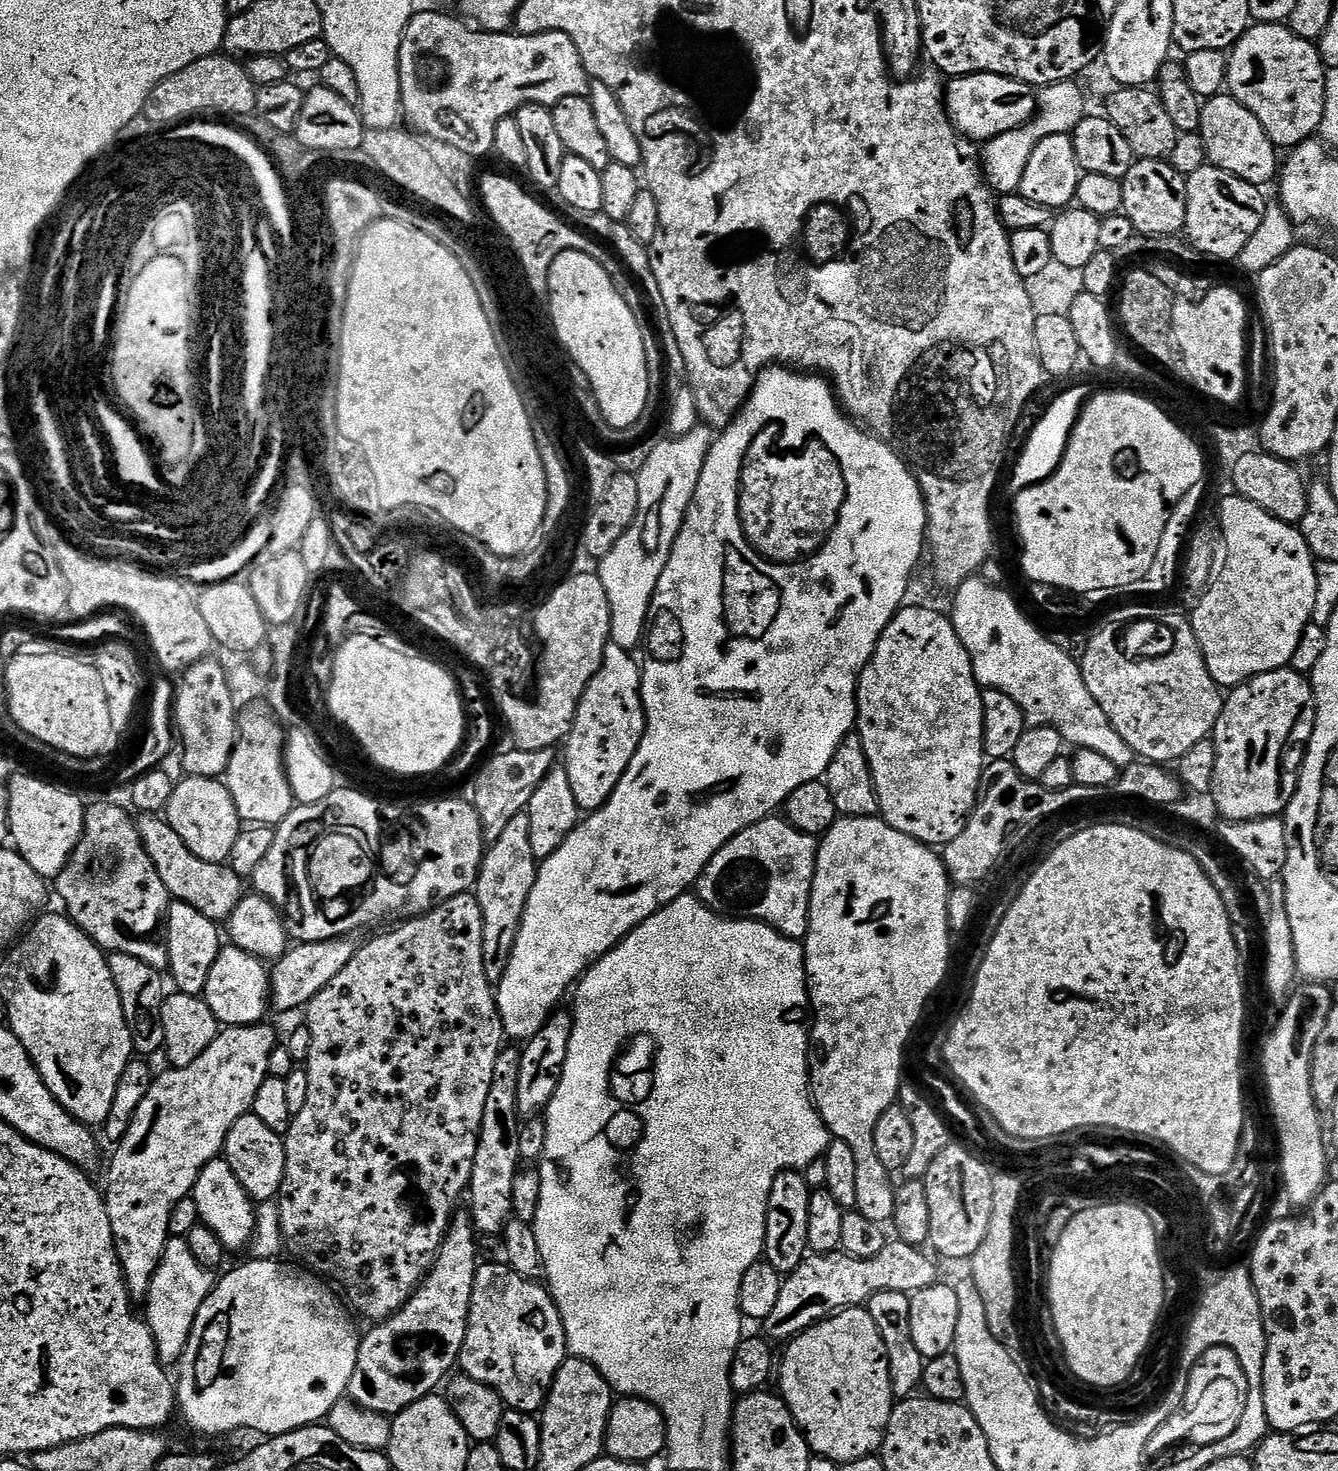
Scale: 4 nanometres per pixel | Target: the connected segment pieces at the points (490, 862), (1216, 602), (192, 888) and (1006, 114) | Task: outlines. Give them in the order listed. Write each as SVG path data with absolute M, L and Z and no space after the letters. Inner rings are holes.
M522 811L506 822L506 830L502 830L497 840L487 845L474 887L484 923L482 958L486 978L493 986L499 984L502 974L506 974L506 966L510 966L510 954L514 954L514 942L518 938L528 895L534 890L537 871L538 861L530 847L530 818L527 811Z
M1229 494L1220 504L1218 519L1226 555L1208 591L1195 601L1196 609L1190 612L1190 619L1198 646L1210 670L1210 678L1214 678L1221 689L1231 690L1238 684L1253 680L1258 674L1291 665L1298 638L1302 638L1302 630L1312 623L1317 561L1299 527L1274 518L1246 498Z
M141 815L136 820L136 829L140 831L142 842L168 890L169 897L194 906L207 916L212 916L215 912L212 908L216 908L217 917L227 918L230 915L244 895L243 879L234 874L232 868L226 864L210 863L198 858L178 837L174 828L155 815Z
M979 72L947 81L946 107L949 120L961 136L973 142L987 142L1033 119L1038 107L1038 92L1033 85L1021 80Z

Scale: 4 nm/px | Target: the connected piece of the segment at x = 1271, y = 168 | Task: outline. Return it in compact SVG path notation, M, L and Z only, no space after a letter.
M1230 94L1209 96L1202 105L1199 133L1206 146L1207 163L1257 186L1265 186L1271 180L1273 183L1278 176L1278 149L1266 134L1262 122Z

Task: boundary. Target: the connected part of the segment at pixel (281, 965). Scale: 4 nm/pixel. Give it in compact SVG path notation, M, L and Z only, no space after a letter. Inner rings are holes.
M351 935L339 936L326 942L297 943L275 961L270 968L270 1000L280 1012L292 1012L295 1008L303 1009L318 993L326 990L342 970L346 962L354 958L358 947Z

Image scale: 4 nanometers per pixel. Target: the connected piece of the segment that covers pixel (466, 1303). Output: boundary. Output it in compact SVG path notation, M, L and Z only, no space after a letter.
M464 1210L457 1211L431 1270L424 1275L424 1279L420 1281L409 1300L393 1316L373 1323L369 1327L372 1329L366 1334L363 1333L358 1350L358 1362L354 1366L354 1374L350 1378L346 1393L347 1399L353 1404L391 1417L393 1414L403 1412L423 1396L433 1395L439 1389L436 1387L440 1383L441 1387L449 1379L450 1373L457 1367L460 1351L466 1342L466 1326L478 1267L476 1240L478 1241L478 1233L476 1225L472 1223L471 1215Z

